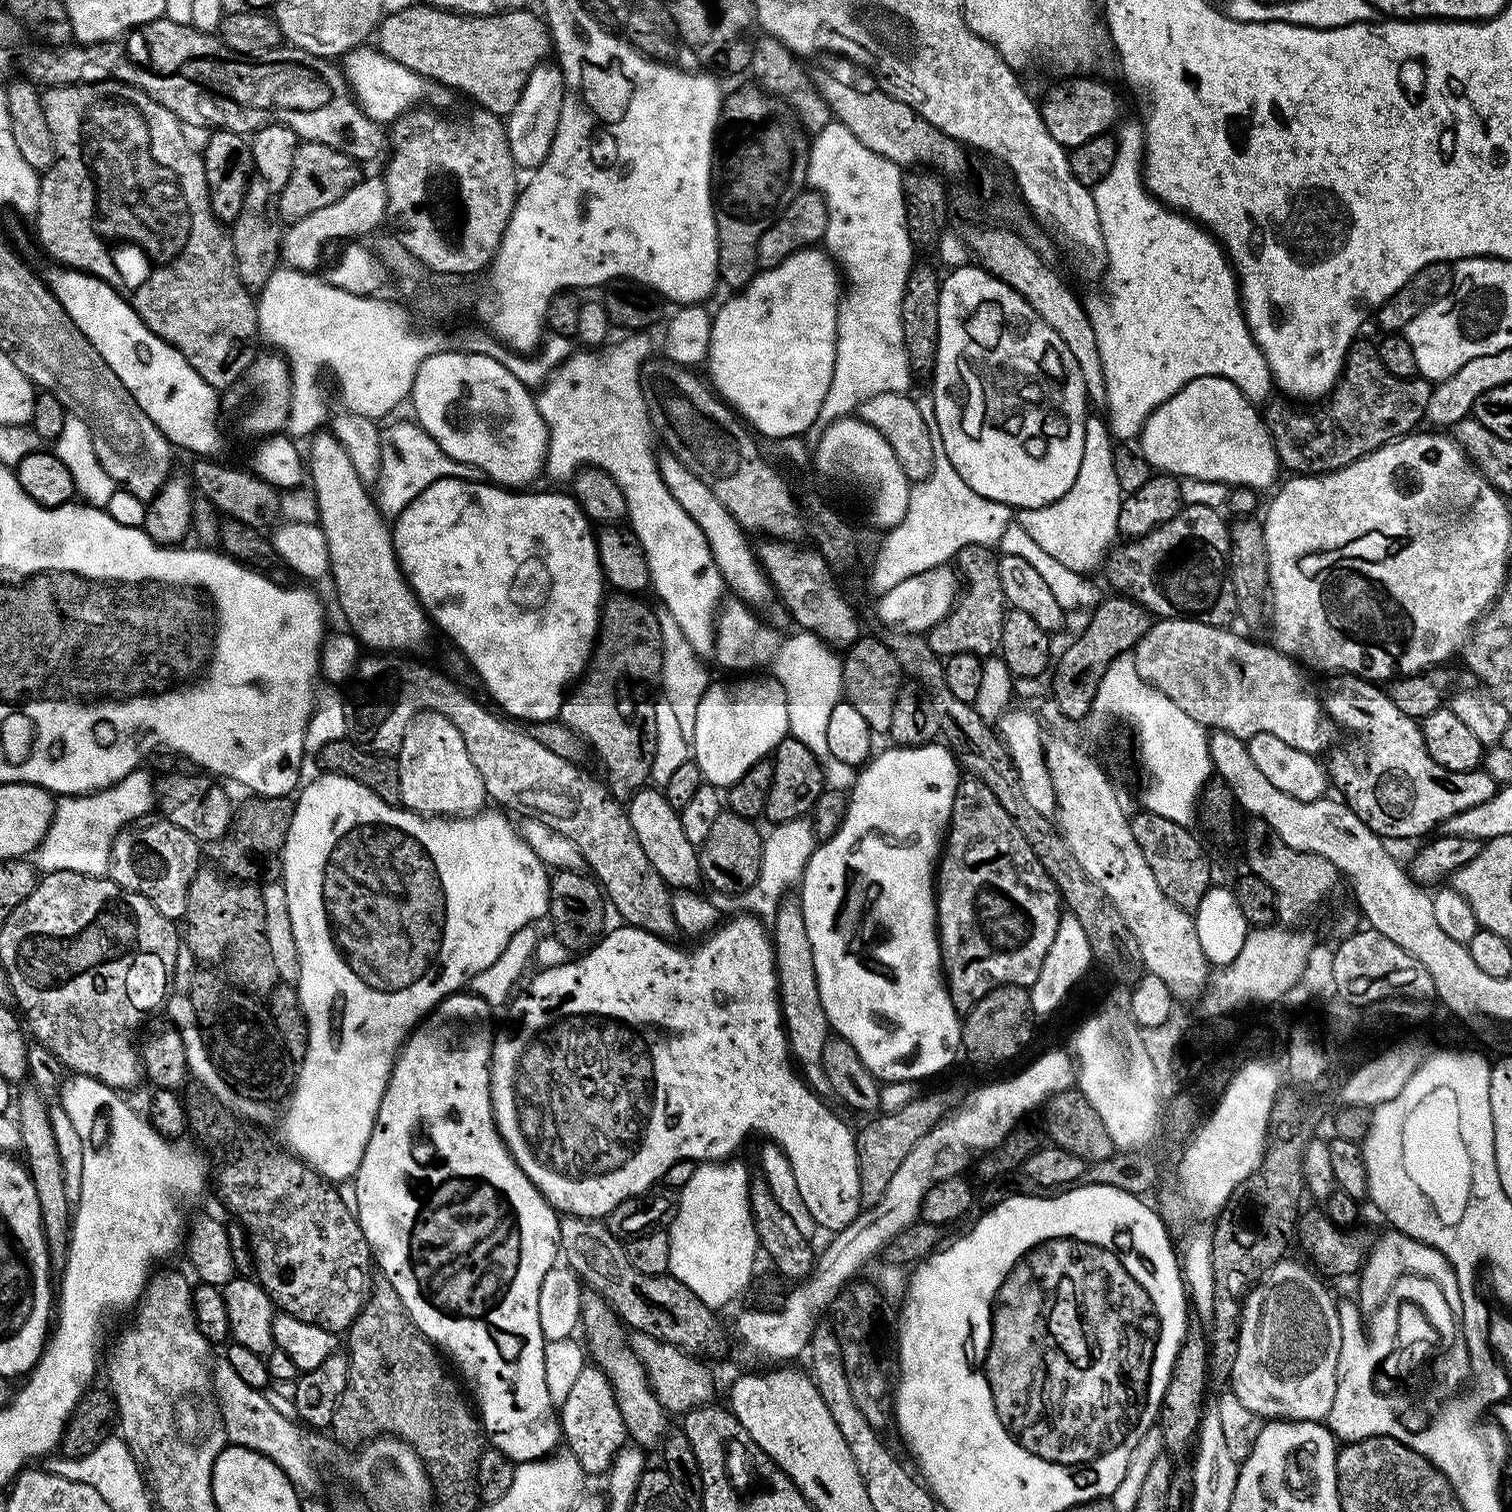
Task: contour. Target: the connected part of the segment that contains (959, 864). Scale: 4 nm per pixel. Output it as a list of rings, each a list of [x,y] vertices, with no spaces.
[[[964,778],[956,788],[952,816],[948,819],[948,831],[938,861],[934,887],[942,971],[948,985],[948,996],[952,1000],[952,1005],[956,1007],[957,1013],[966,1014],[987,992],[1003,984],[1017,984],[1023,988],[1031,989],[1032,984],[1038,982],[1042,962],[1046,962],[1046,950],[1050,950],[1050,942],[1054,942],[1054,934],[1058,934],[1062,915],[1060,892],[1056,889],[1056,884],[1050,878],[1050,874],[1046,874],[1046,870],[1042,870],[1042,862],[1038,862],[1038,857],[1034,855],[1030,842],[1026,842],[1026,838],[1022,838],[1022,830],[1018,830],[1018,826],[1014,826],[1014,818],[1010,818],[1010,814],[1006,814],[1006,810],[998,802],[998,798],[994,798],[994,794],[986,786],[986,782],[975,778]]]

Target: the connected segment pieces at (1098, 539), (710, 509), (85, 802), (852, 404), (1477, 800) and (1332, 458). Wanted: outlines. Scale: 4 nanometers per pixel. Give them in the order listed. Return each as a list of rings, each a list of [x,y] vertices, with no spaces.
[[[1098,414],[1089,415],[1085,421],[1086,438],[1083,440],[1082,465],[1079,466],[1078,478],[1074,485],[1062,496],[1046,507],[1034,507],[1019,509],[1016,514],[1016,523],[1024,528],[1037,546],[1043,548],[1046,553],[1057,562],[1061,562],[1066,568],[1074,570],[1081,574],[1090,574],[1092,570],[1099,565],[1103,565],[1107,552],[1117,539],[1117,520],[1118,513],[1121,510],[1121,502],[1124,493],[1118,484],[1118,478],[1114,475],[1114,437],[1108,430],[1105,419]]]
[[[671,454],[661,455],[656,465],[662,474],[662,482],[666,482],[666,490],[674,494],[674,502],[678,502],[678,506],[682,506],[682,510],[686,510],[686,514],[690,514],[690,518],[694,518],[694,522],[702,530],[713,560],[721,572],[721,578],[730,590],[732,587],[731,595],[749,606],[764,604],[768,599],[771,601],[774,596],[772,584],[756,560],[753,545],[748,545],[749,537],[745,529],[732,517],[730,510],[726,510],[726,506],[722,506],[722,502],[714,498],[714,490],[710,490],[710,486],[706,486],[706,482],[702,482],[698,474],[686,470],[686,466],[682,466],[682,462],[678,462],[678,458]]]
[[[143,767],[135,768],[117,784],[111,784],[109,788],[102,788],[99,792],[85,792],[82,796],[59,797],[55,801],[52,825],[49,826],[44,840],[41,841],[38,851],[35,853],[35,867],[44,874],[70,870],[71,872],[88,872],[92,876],[108,876],[108,863],[114,838],[123,828],[127,828],[129,824],[137,820],[145,819],[151,813],[148,811],[157,807],[154,776],[144,771]]]
[[[833,122],[822,126],[822,130],[811,137],[806,184],[811,191],[819,192],[824,200],[828,225],[822,244],[846,281],[836,315],[834,378],[830,378],[826,402],[822,402],[822,410],[818,410],[818,418],[811,426],[811,431],[819,434],[825,424],[840,419],[846,410],[857,409],[866,398],[874,398],[874,394],[909,391],[914,373],[908,365],[906,346],[903,345],[902,300],[907,276],[914,265],[914,247],[907,233],[902,170],[894,162],[882,158],[882,154],[874,154],[874,150],[862,146],[846,126]]]
[[[1336,674],[1331,677],[1332,680],[1328,684],[1328,689],[1322,692],[1322,708],[1333,725],[1345,728],[1348,732],[1357,732],[1364,739],[1364,752],[1355,752],[1352,748],[1344,748],[1341,752],[1333,754],[1329,760],[1326,760],[1326,772],[1330,777],[1330,784],[1337,788],[1339,795],[1350,810],[1354,810],[1354,814],[1358,814],[1358,818],[1362,818],[1362,822],[1366,822],[1366,826],[1370,826],[1370,830],[1374,830],[1374,834],[1383,838],[1385,841],[1392,840],[1412,840],[1415,836],[1427,837],[1429,834],[1435,833],[1446,821],[1454,814],[1462,814],[1462,810],[1470,810],[1474,806],[1482,806],[1482,802],[1491,799],[1498,790],[1497,782],[1494,778],[1490,778],[1490,774],[1483,770],[1475,772],[1451,772],[1442,766],[1438,766],[1438,762],[1434,762],[1434,758],[1430,758],[1430,754],[1426,750],[1426,742],[1422,738],[1422,730],[1419,723],[1412,720],[1406,714],[1402,714],[1402,710],[1398,710],[1398,706],[1394,706],[1394,702],[1390,702],[1387,691],[1379,683],[1365,680],[1359,674]]]
[[[1360,342],[1348,353],[1340,379],[1336,381],[1331,392],[1315,406],[1309,407],[1312,408],[1309,412],[1303,412],[1300,409],[1303,407],[1297,406],[1291,399],[1279,398],[1280,400],[1273,399],[1267,405],[1268,412],[1263,413],[1263,418],[1264,423],[1268,425],[1268,433],[1272,435],[1272,444],[1276,447],[1276,459],[1283,467],[1285,464],[1289,468],[1289,473],[1337,472],[1340,468],[1350,466],[1358,458],[1378,450],[1383,444],[1391,444],[1393,440],[1409,435],[1419,425],[1416,423],[1424,420],[1426,406],[1430,406],[1432,390],[1433,385],[1423,378],[1396,377],[1382,364],[1375,343]]]

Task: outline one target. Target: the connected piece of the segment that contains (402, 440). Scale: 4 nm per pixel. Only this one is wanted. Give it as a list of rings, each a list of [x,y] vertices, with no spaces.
[[[415,422],[392,424],[388,429],[385,427],[382,439],[381,472],[374,485],[374,499],[385,518],[400,516],[402,510],[406,510],[406,506],[410,506],[410,502],[426,490],[426,486],[442,478],[473,479],[472,465],[450,458],[450,454],[446,454],[446,450],[442,450],[442,446],[438,446],[438,442],[434,442],[434,438],[430,438],[430,434],[426,434],[426,430]]]

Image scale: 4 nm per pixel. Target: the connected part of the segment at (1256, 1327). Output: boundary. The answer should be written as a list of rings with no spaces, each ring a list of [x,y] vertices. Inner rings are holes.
[[[1291,1258],[1278,1261],[1258,1283],[1252,1285],[1252,1291],[1242,1300],[1244,1309],[1240,1315],[1238,1354],[1234,1358],[1230,1390],[1238,1402],[1268,1420],[1324,1422],[1330,1414],[1330,1406],[1334,1406],[1338,1356],[1342,1349],[1338,1300],[1328,1293],[1327,1286],[1323,1284],[1325,1281],[1307,1263],[1304,1264]]]

